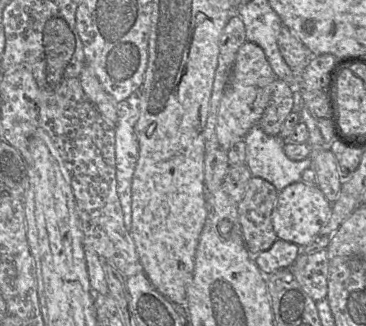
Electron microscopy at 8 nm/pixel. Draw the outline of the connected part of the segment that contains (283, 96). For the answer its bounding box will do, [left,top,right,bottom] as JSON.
[259,80,293,136]

